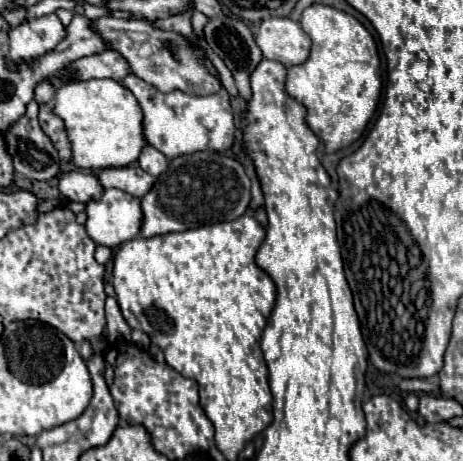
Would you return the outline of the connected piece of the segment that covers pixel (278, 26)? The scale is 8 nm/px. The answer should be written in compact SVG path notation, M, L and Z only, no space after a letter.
M291 18L263 20L255 40L265 58L277 60L287 68L305 62L311 48L311 38Z

